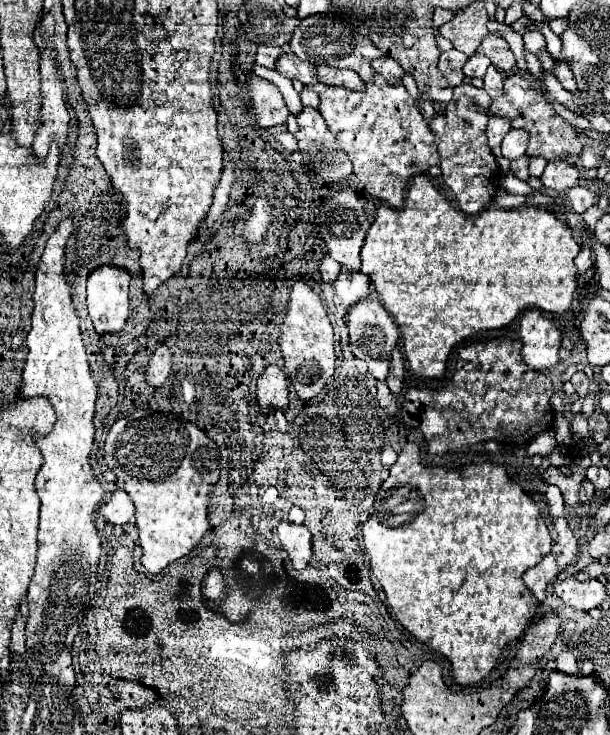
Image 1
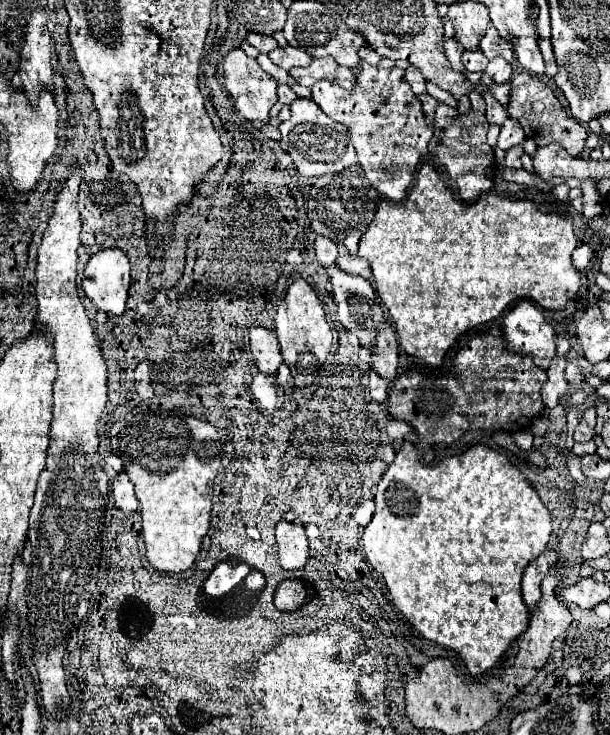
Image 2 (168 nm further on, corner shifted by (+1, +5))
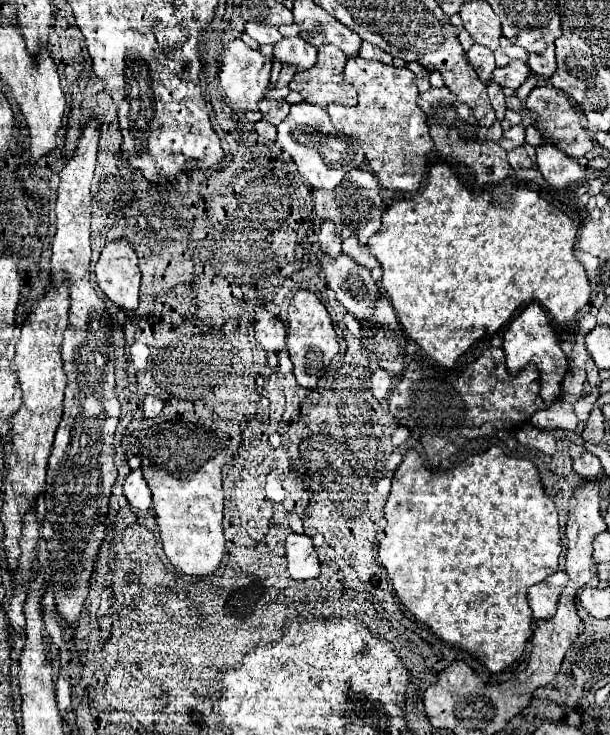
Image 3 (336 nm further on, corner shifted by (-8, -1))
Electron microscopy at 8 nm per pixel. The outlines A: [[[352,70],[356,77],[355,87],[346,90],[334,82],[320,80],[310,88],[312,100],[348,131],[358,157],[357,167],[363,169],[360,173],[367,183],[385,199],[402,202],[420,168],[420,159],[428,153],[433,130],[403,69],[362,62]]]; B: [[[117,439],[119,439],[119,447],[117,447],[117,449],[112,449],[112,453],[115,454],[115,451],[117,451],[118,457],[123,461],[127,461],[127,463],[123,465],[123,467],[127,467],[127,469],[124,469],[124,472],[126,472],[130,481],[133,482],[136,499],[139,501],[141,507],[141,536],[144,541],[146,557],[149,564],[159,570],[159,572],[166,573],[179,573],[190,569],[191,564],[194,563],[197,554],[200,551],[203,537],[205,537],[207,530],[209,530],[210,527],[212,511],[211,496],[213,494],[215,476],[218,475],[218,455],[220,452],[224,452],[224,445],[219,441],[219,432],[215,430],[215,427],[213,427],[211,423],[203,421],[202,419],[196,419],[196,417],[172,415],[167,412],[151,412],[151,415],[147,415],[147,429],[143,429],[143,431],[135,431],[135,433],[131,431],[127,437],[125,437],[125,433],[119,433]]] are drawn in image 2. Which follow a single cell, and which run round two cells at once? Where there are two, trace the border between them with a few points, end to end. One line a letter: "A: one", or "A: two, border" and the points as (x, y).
A: one
B: one

